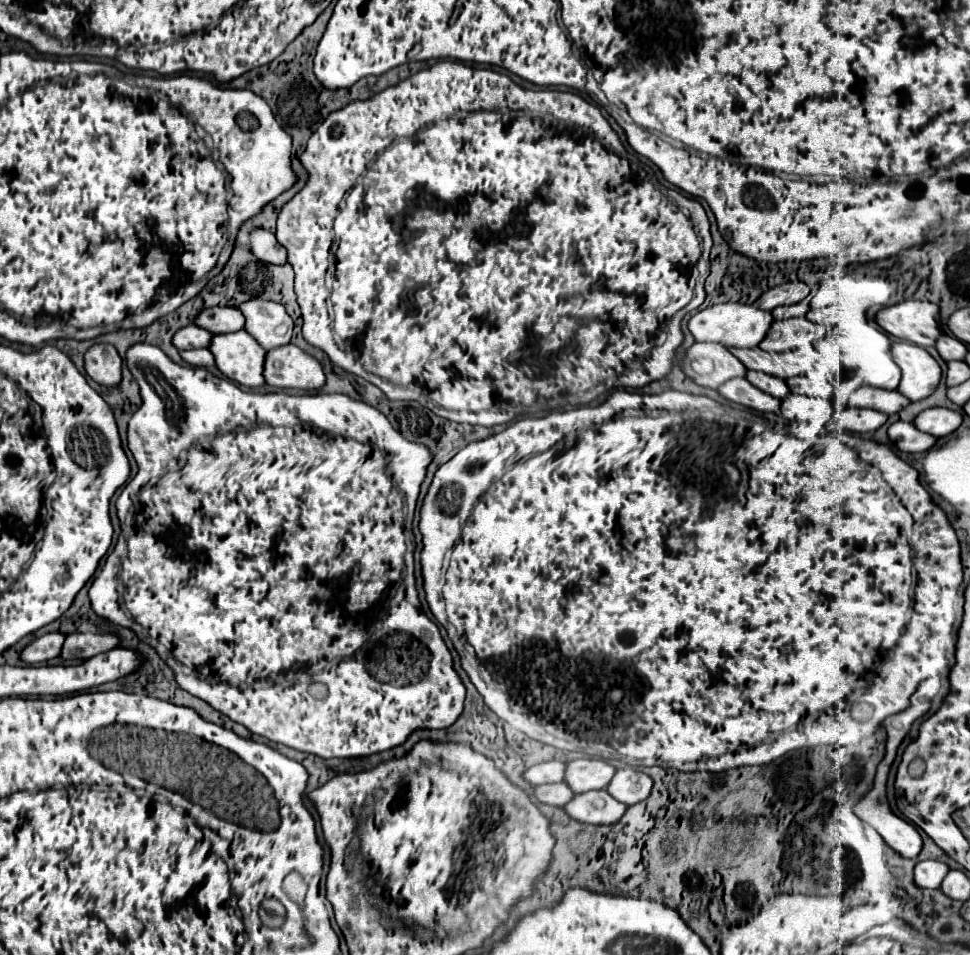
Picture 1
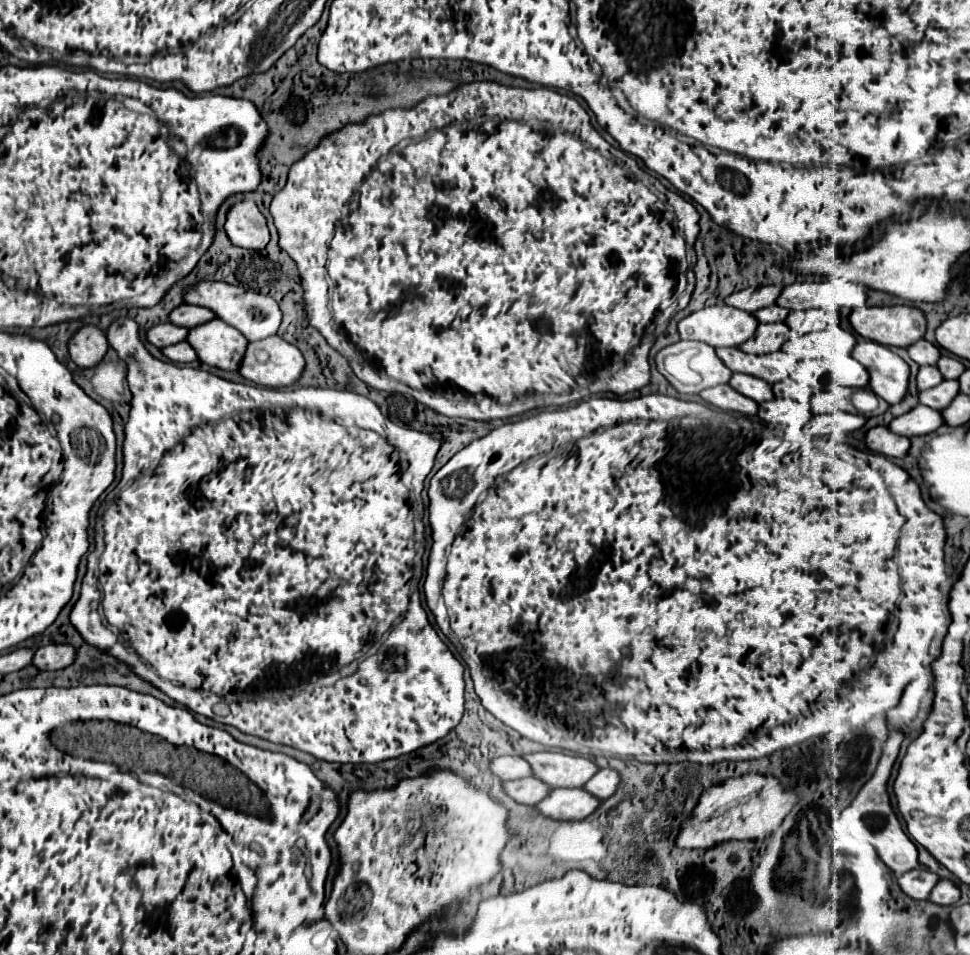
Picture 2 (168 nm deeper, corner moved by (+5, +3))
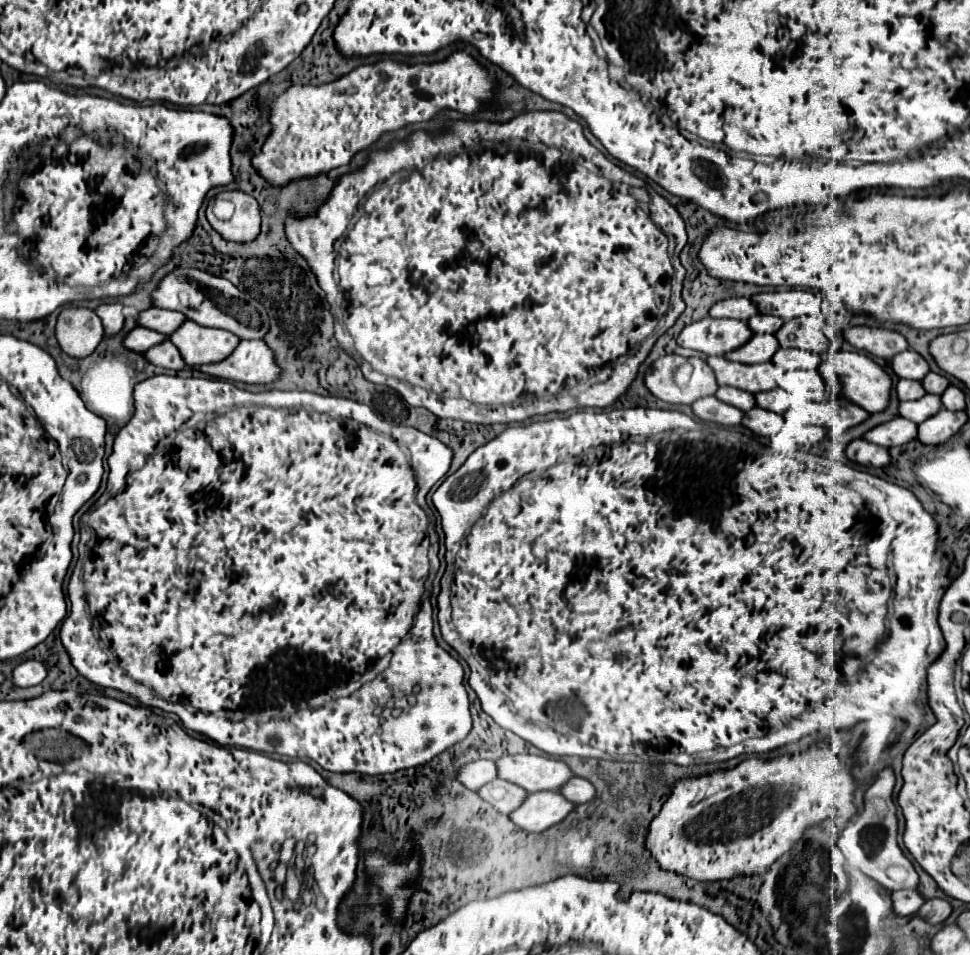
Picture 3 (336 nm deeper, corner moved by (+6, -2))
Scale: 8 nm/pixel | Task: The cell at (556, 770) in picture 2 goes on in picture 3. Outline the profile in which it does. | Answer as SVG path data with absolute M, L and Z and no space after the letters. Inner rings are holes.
M514 754L496 760L498 776L510 780L528 792L560 790L568 780L574 778L568 764L548 756Z

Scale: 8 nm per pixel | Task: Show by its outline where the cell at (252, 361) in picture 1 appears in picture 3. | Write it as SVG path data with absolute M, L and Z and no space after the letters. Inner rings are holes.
M186 320L172 336L170 342L180 350L184 362L194 368L202 364L222 362L236 350L240 338L232 332L220 328L200 326L192 320Z

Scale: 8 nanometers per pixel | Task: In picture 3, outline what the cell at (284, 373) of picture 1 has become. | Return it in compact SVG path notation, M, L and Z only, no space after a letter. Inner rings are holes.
M242 340L230 358L218 364L200 366L198 370L244 384L272 384L282 374L280 366L276 366L274 352L264 340Z

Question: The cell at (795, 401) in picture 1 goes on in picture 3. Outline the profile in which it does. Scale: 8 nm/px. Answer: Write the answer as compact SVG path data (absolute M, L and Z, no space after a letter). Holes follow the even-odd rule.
M754 406L752 410L748 410L744 414L744 420L742 424L746 428L750 428L754 434L760 434L760 436L772 436L776 432L780 432L782 424L784 424L784 418L780 414L772 414L770 410L764 410L764 408L758 408Z

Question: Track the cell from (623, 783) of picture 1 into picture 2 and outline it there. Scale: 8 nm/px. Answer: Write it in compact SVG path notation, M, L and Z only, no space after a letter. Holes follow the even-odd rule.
M599 769L583 787L587 793L591 793L593 797L597 799L607 799L611 797L615 791L617 791L617 785L619 785L619 777L613 769Z

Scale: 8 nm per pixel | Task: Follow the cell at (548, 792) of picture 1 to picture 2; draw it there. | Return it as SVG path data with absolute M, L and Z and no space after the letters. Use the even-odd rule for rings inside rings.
M535 777L515 779L515 781L503 781L503 791L523 805L537 805L545 793L549 793L549 787L543 781L537 781Z

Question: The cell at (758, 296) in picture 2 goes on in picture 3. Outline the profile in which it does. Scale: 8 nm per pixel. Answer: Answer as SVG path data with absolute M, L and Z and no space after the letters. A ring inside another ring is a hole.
M728 298L722 302L716 302L710 310L712 318L738 318L748 320L756 314L756 304L750 298Z

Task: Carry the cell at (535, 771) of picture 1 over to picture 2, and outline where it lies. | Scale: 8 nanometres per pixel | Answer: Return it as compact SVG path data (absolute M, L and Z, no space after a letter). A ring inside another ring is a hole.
M495 757L489 763L489 771L493 775L497 775L501 781L509 781L509 779L517 779L517 777L531 777L529 773L529 763L521 757Z

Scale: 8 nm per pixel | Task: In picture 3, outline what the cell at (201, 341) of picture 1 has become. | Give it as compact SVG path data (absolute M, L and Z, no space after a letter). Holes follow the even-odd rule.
M138 326L138 328L134 328L134 330L124 338L124 346L130 348L130 350L134 350L134 352L144 354L148 348L152 348L152 346L164 342L164 340L168 340L168 336L164 336L164 334L156 332L156 330L148 330L148 328L144 328L144 326Z

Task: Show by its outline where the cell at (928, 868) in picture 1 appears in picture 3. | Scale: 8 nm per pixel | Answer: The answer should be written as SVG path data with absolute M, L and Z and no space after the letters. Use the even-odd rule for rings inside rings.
M918 888L912 890L898 890L892 892L892 902L894 902L894 912L900 916L910 916L920 910L920 906L926 902L926 898L918 892Z

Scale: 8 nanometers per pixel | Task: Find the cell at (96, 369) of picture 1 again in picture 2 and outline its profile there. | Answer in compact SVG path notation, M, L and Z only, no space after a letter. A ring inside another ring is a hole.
M83 325L71 335L67 345L71 361L81 369L95 367L109 349L107 337L97 325Z

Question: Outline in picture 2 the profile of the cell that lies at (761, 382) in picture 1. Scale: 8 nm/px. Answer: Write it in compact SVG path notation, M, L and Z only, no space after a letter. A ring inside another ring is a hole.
M733 373L729 385L739 391L741 395L745 397L751 397L755 403L761 403L761 401L769 401L773 399L773 393L771 393L771 385L757 379L757 377L749 377L749 375L741 375L741 373Z

